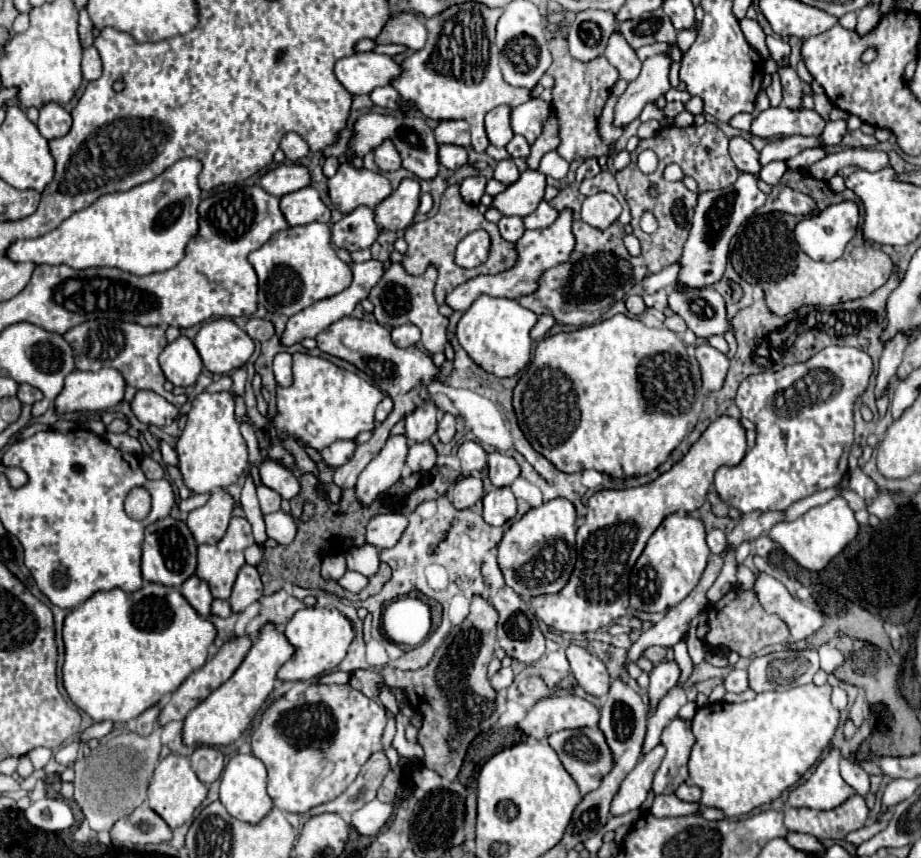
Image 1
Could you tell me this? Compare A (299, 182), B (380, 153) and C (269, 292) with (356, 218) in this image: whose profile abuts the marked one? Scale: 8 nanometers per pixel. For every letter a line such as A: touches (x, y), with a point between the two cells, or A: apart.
A: apart
B: apart
C: touches (331, 237)

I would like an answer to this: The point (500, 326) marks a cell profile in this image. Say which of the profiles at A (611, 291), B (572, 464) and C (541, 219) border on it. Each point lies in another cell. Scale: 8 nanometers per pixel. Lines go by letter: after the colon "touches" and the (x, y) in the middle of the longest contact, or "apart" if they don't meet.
A: touches (526, 308)
B: touches (532, 353)
C: apart

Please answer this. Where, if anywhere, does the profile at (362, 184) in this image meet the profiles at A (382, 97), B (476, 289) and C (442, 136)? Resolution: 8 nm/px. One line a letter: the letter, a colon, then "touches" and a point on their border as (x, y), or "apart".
A: apart
B: apart
C: apart

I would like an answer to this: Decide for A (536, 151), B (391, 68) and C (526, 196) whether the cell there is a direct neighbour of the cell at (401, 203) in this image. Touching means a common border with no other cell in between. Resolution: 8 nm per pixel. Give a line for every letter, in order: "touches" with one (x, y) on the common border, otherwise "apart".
A: apart
B: apart
C: apart

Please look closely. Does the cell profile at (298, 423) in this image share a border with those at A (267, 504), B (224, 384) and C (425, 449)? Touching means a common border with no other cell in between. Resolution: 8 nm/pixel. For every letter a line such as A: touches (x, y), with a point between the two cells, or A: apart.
A: apart
B: apart
C: apart

